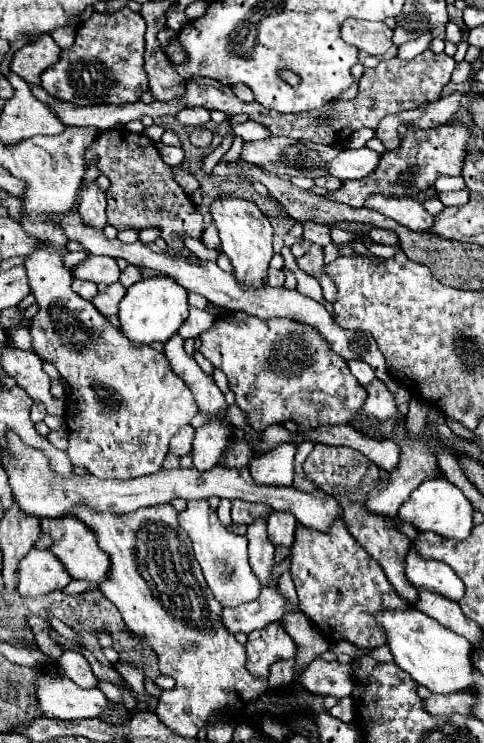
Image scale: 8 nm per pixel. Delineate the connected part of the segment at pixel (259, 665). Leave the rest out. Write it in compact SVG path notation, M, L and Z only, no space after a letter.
M273 622L261 630L251 632L245 648L247 648L247 670L259 680L269 678L269 668L277 660L293 658L297 652L293 638L287 634L281 622Z

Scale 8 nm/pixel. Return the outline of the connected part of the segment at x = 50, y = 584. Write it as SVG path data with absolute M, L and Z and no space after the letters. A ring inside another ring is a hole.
M31 548L27 556L19 560L17 592L21 596L49 594L55 588L65 588L69 582L71 576L49 550Z

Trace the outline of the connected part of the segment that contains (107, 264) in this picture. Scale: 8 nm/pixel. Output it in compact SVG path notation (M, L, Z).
M89 254L81 264L73 268L73 276L81 280L91 280L95 284L113 284L119 280L119 266L111 256Z

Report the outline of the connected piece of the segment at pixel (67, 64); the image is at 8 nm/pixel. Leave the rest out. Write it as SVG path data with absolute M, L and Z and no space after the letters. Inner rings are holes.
M127 6L113 14L93 12L91 18L77 28L75 44L61 52L59 62L41 74L39 84L51 98L71 102L75 106L123 106L129 102L139 102L139 96L149 90L149 78L143 68L143 34L145 20Z

